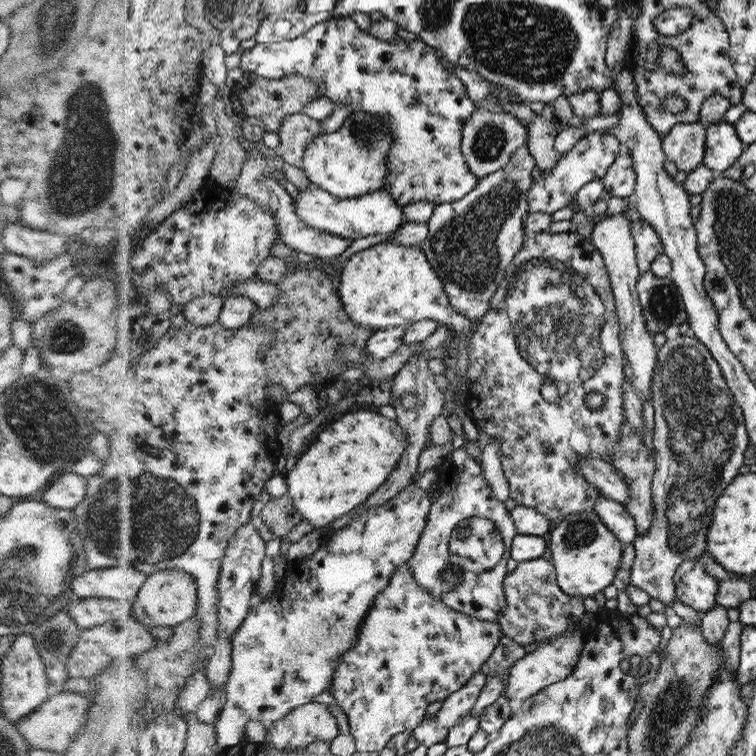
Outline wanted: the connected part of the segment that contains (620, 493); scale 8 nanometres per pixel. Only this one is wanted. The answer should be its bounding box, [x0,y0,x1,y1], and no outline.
[577,457,629,504]

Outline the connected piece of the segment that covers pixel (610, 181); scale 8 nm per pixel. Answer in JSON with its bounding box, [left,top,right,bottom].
[601,151,636,199]

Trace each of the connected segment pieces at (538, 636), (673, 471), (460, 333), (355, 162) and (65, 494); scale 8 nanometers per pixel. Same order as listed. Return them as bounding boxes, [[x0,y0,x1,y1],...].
[[498,557,584,646],[630,333,748,610],[339,239,473,340],[302,112,394,199],[38,471,87,509]]

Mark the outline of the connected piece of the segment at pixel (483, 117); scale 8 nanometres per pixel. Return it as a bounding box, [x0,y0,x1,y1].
[461,109,527,180]

